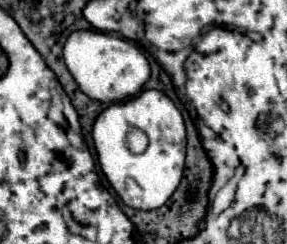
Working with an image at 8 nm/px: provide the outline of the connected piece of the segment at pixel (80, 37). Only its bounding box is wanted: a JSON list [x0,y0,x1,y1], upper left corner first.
[63,30,151,104]

